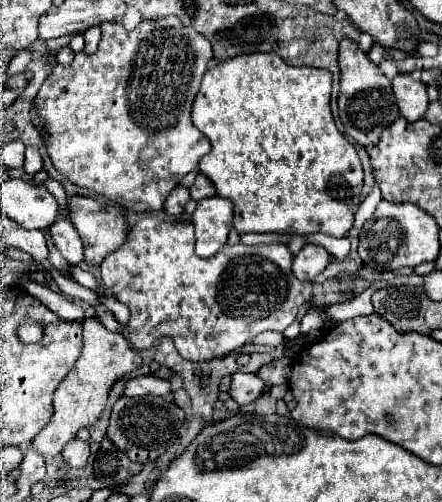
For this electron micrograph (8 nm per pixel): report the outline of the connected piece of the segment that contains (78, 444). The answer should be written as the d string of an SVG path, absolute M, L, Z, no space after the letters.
M75 436L73 440L69 440L67 448L61 454L67 466L85 466L89 458L89 442Z

